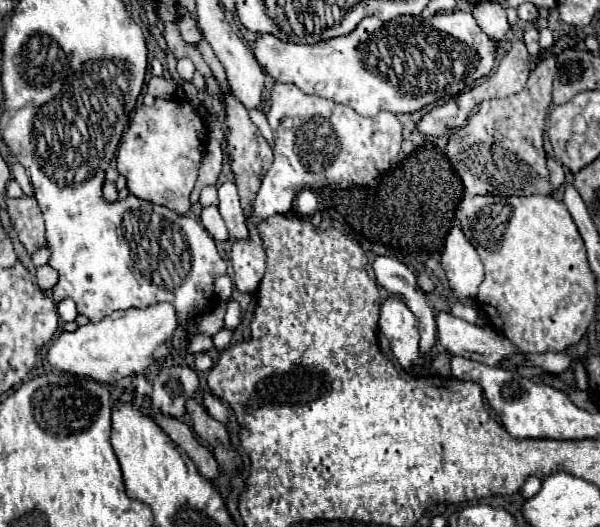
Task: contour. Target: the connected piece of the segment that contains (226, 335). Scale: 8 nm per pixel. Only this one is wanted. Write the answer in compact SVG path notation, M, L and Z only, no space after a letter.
M223 327L223 329L213 337L213 343L215 343L217 349L225 349L225 347L231 343L231 339L233 339L233 331Z

